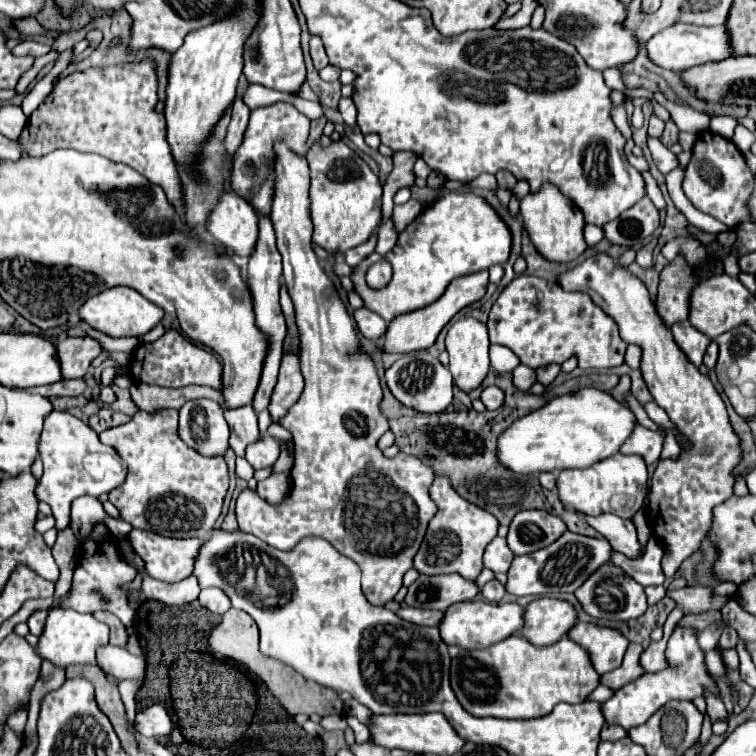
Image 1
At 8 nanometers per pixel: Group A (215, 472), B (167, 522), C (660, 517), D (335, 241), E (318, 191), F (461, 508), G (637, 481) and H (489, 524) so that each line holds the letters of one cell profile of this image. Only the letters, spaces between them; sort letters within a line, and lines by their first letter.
A B
C
D E
F H
G

